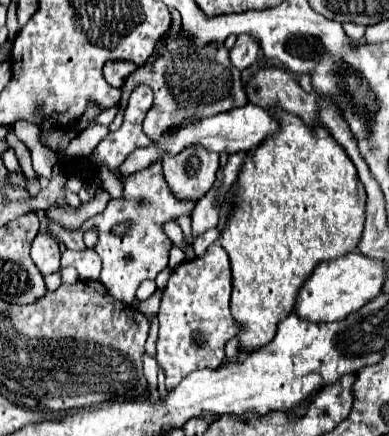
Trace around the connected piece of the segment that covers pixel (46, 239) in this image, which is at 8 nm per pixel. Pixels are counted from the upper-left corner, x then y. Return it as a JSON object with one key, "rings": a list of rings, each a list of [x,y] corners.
{"rings":[[[37,234],[31,246],[31,258],[43,276],[59,270],[59,244],[51,234]]]}

